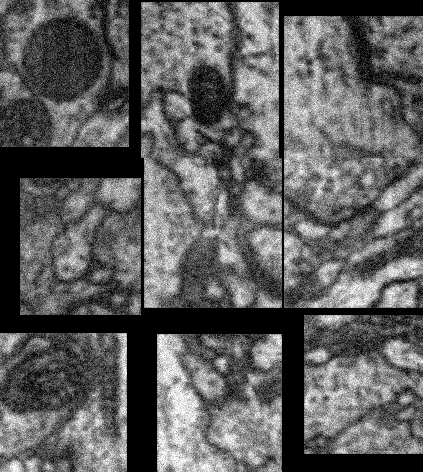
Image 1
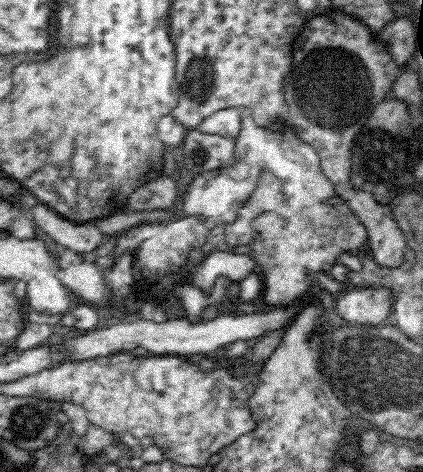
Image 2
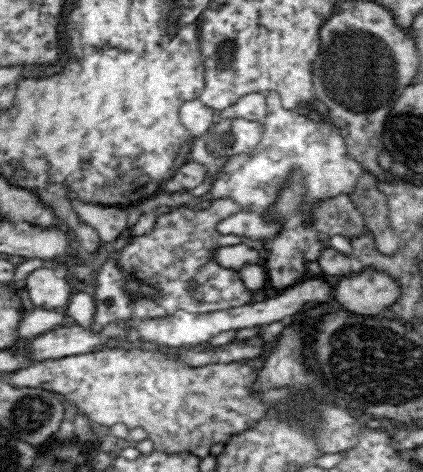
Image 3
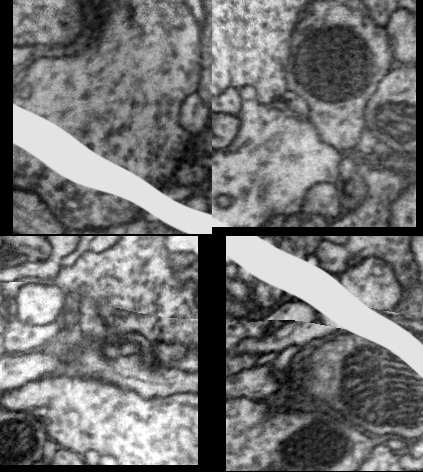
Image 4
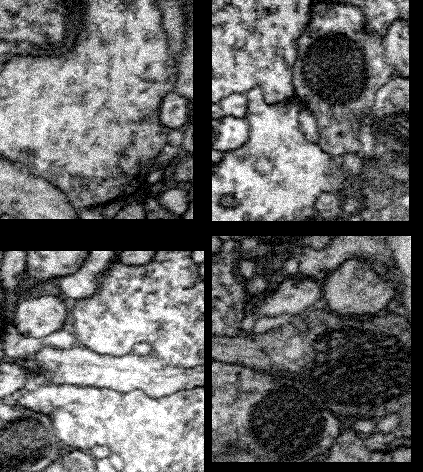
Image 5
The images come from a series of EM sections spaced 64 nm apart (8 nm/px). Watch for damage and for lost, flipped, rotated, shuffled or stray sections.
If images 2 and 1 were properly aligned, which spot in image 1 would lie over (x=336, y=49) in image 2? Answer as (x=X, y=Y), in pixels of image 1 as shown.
(x=57, y=20)

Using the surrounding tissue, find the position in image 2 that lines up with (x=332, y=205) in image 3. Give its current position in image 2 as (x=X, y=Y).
(x=337, y=213)

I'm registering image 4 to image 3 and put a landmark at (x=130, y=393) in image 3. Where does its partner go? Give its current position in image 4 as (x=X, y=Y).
(x=105, y=421)

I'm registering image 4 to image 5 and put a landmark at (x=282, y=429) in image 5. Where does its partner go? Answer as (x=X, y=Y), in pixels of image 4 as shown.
(x=310, y=459)

